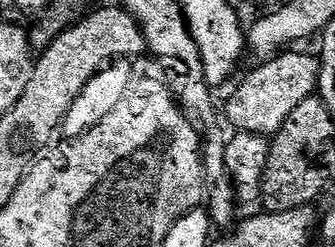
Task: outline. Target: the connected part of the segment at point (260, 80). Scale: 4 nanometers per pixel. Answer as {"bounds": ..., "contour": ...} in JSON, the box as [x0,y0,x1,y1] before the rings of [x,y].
{"bounds":[227,49,319,137],"contour":[[[287,49],[260,62],[231,95],[227,103],[227,119],[235,131],[273,137],[285,125],[289,113],[319,90],[319,59],[302,55],[299,49]]]}

